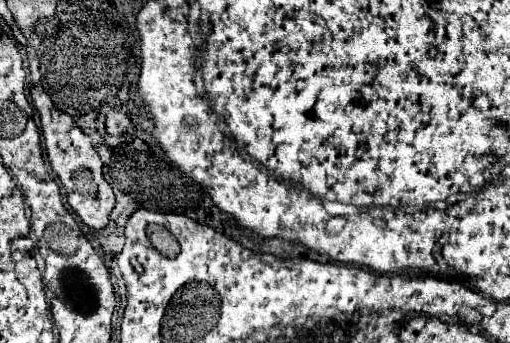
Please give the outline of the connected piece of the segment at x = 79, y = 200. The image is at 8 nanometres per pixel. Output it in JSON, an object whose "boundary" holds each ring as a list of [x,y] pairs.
{"boundary":[[[30,81],[30,97],[34,109],[40,113],[40,129],[44,135],[44,145],[52,171],[58,175],[66,189],[70,207],[90,229],[104,229],[108,225],[108,215],[114,209],[114,191],[108,181],[102,177],[102,161],[96,153],[92,139],[74,123],[74,119],[60,109],[56,109],[50,95],[44,91],[40,81]]]}

